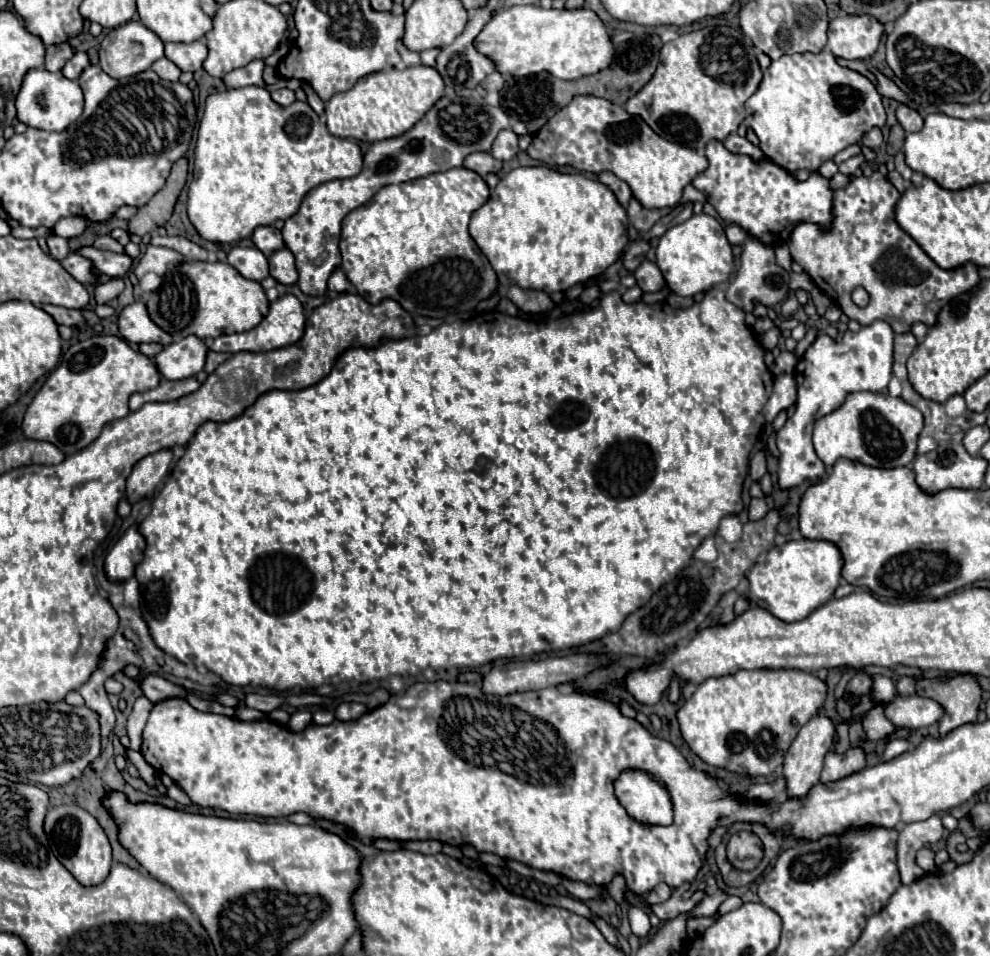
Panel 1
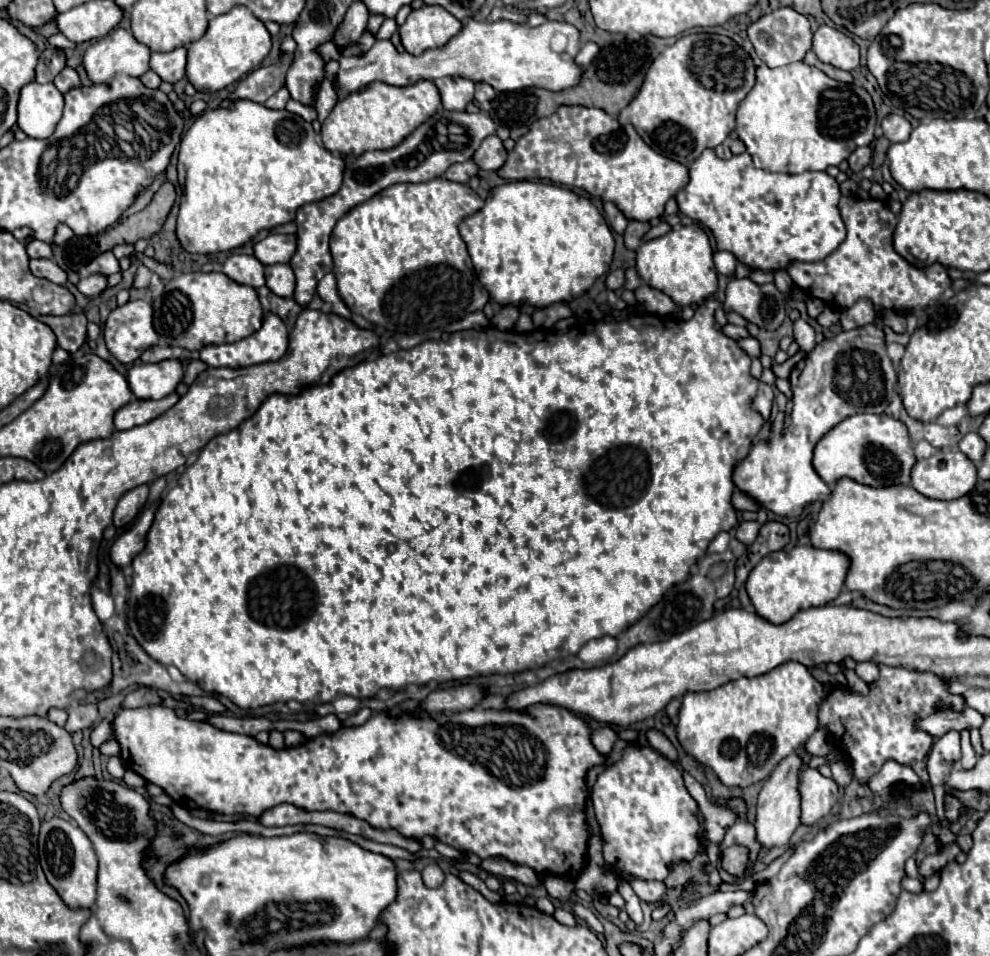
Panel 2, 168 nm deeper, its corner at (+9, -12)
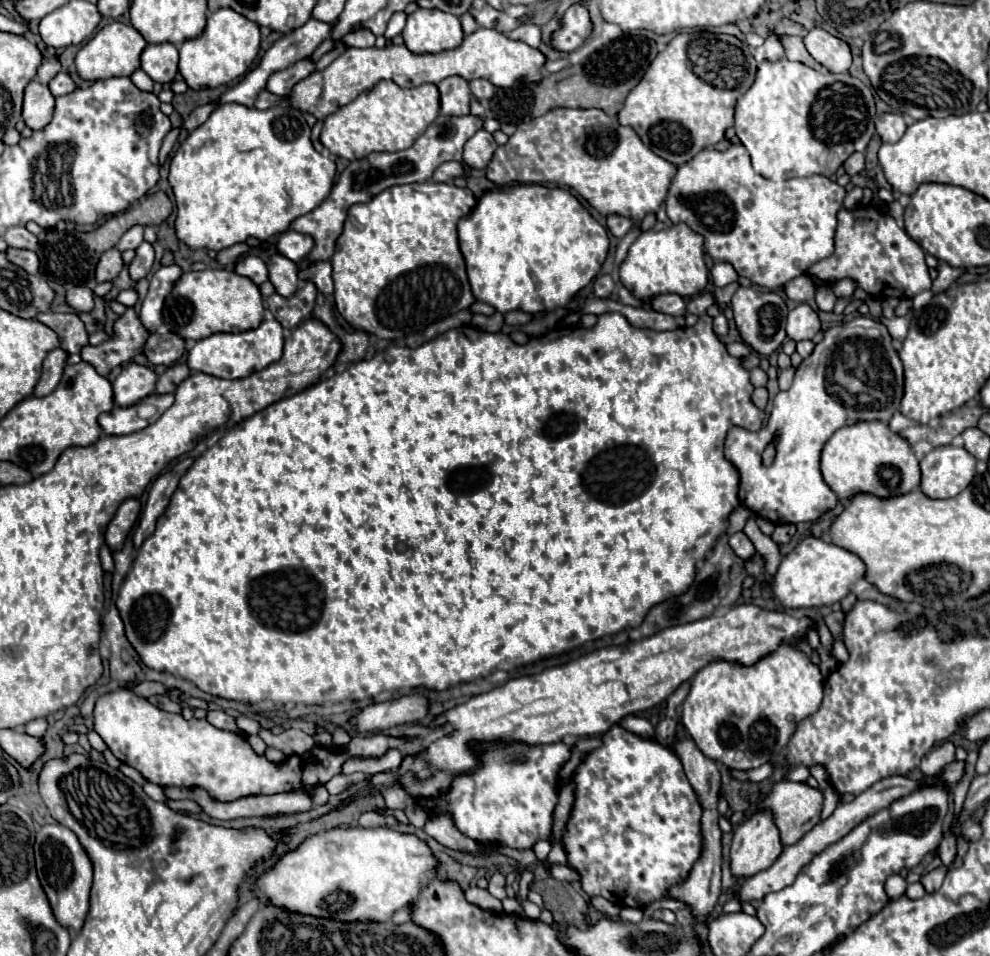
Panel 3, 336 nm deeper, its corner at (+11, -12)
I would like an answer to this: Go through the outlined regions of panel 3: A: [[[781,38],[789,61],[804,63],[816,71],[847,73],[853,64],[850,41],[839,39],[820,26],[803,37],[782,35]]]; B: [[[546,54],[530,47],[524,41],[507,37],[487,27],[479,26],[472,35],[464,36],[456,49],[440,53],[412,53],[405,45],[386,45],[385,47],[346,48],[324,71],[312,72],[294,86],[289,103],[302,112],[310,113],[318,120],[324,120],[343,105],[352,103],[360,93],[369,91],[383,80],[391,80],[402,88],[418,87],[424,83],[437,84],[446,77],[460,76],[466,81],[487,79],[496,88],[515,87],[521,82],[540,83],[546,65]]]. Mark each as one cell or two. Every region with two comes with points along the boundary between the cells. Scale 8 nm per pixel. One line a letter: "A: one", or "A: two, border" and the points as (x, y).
A: two, border (802, 37), (803, 45), (807, 51), (825, 69)
B: one

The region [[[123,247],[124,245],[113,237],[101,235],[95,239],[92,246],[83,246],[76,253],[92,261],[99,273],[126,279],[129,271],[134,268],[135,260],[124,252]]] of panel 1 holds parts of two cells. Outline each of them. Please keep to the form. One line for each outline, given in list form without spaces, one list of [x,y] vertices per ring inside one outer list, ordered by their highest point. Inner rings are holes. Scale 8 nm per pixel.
[[[101,235],[101,237],[97,237],[92,246],[103,251],[111,251],[119,254],[124,252],[124,245],[118,243],[116,239],[113,239],[113,237],[110,237],[109,235]]]
[[[83,246],[76,253],[92,261],[99,273],[112,278],[122,277],[126,279],[127,274],[134,268],[135,264],[135,260],[131,259],[125,252],[119,254],[103,251],[95,248],[95,246]]]

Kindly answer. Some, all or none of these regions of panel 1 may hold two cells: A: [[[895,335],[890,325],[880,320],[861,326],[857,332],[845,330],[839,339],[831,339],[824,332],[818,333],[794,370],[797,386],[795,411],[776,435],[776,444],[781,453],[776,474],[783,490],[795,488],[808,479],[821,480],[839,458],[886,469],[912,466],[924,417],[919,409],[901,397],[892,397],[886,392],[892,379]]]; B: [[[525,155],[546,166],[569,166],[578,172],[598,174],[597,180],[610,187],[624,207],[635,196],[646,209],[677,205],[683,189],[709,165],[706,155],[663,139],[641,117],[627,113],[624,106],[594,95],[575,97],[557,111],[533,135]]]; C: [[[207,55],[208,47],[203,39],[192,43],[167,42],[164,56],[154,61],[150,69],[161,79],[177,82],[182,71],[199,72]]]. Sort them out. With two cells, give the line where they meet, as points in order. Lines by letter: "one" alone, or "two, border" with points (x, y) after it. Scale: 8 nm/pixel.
A: two, border (885, 392), (849, 392), (840, 404), (812, 425), (811, 442), (814, 452), (828, 469)
B: two, border (597, 173), (603, 170), (613, 172), (628, 185), (632, 195)
C: two, border (163, 56), (166, 56), (181, 72)

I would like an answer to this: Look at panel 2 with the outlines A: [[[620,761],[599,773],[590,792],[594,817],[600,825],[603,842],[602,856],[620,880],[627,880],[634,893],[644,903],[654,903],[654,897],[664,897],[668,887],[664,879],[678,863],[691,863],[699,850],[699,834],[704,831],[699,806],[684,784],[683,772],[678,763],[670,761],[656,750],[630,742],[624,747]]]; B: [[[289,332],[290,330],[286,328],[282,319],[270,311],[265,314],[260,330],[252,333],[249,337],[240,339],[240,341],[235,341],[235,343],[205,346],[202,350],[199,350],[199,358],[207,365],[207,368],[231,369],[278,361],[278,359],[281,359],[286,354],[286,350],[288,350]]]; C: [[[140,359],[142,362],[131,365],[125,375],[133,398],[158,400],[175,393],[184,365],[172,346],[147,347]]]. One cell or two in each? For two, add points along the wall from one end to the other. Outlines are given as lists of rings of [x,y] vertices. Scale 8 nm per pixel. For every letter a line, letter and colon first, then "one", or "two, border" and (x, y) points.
A: two, border (627, 880), (630, 877), (635, 877), (661, 881)
B: one
C: two, border (175, 356), (160, 362), (142, 362)

